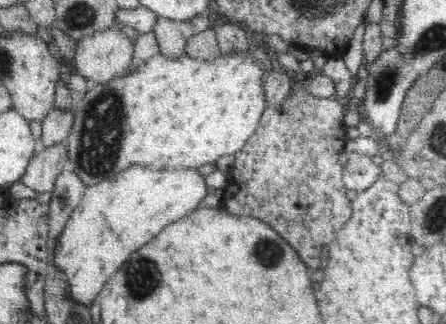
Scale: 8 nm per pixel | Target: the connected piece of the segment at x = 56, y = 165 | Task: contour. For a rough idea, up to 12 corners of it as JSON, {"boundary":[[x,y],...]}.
{"boundary":[[61,144],[36,152],[18,182],[52,192],[68,169]]}

